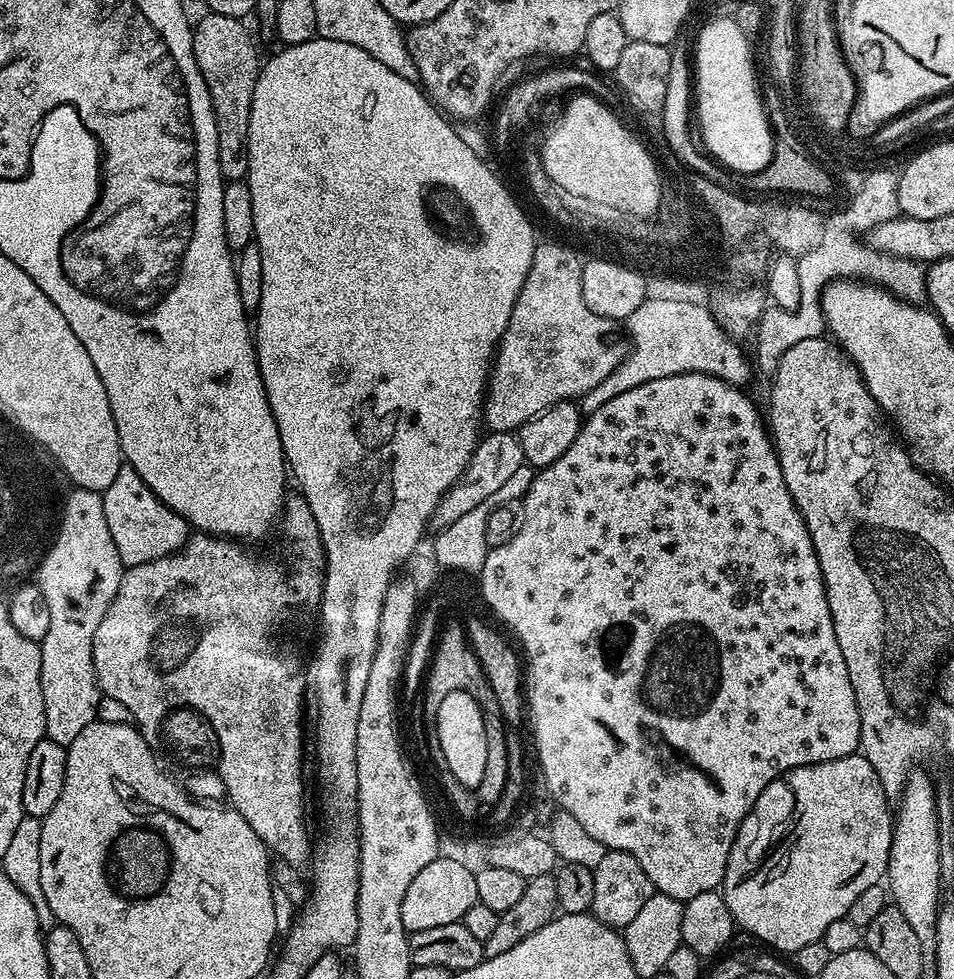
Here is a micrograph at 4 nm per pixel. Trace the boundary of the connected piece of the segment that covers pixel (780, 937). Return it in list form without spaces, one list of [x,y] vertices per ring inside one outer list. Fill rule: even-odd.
[[[863,754],[844,756],[841,760],[827,760],[824,764],[799,769],[798,774],[791,777],[790,783],[794,794],[792,819],[784,835],[774,842],[772,864],[762,868],[756,876],[744,880],[738,868],[740,841],[736,839],[734,852],[728,855],[730,868],[726,868],[722,885],[724,901],[726,906],[730,906],[730,914],[737,925],[780,954],[795,954],[802,950],[802,946],[823,940],[826,929],[838,922],[838,918],[847,916],[854,898],[858,898],[866,886],[874,886],[885,879],[894,823],[892,808],[888,806],[890,798],[885,794],[882,782],[878,782],[874,766],[866,762]]]

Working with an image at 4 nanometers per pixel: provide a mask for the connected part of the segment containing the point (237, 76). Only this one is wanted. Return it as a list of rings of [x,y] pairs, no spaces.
[[[205,11],[200,21],[195,21],[192,30],[192,49],[198,62],[198,70],[208,87],[212,99],[212,109],[216,119],[218,134],[218,162],[220,175],[225,181],[244,180],[248,175],[248,127],[250,126],[250,106],[254,98],[254,86],[260,77],[262,56],[256,53],[256,44],[250,33],[244,29],[245,21],[235,16]]]

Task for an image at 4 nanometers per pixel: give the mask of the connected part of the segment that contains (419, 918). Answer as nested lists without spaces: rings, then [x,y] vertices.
[[[440,856],[432,860],[430,866],[418,870],[414,882],[410,882],[400,907],[402,926],[411,934],[418,930],[431,930],[433,926],[461,923],[466,910],[478,903],[477,894],[476,873],[466,870],[460,862]]]

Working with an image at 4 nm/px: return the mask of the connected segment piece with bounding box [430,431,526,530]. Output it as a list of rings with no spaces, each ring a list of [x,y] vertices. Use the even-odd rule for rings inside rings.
[[[489,431],[476,446],[476,453],[470,458],[466,470],[458,478],[458,482],[438,502],[430,524],[433,529],[444,529],[452,522],[457,522],[462,514],[467,514],[484,499],[490,498],[507,482],[519,467],[526,464],[519,435],[511,432]]]

